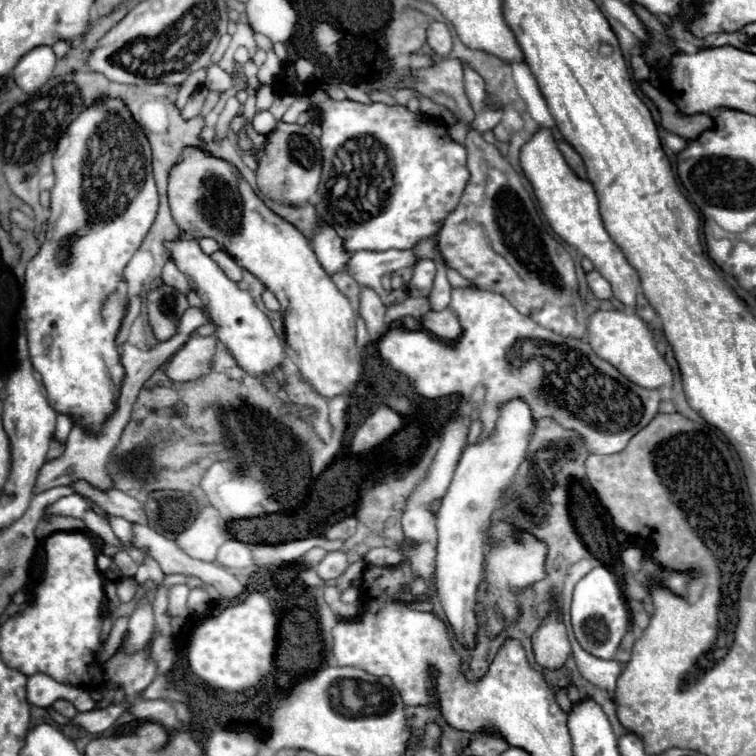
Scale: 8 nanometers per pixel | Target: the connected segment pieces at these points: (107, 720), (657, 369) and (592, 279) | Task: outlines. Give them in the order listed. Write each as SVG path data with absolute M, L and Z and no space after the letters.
M106 709L100 711L88 711L88 713L78 713L72 723L80 729L84 729L90 735L102 735L106 729L114 725L114 719L108 715Z
M596 311L588 319L588 343L592 345L594 353L612 363L624 377L628 377L632 383L646 387L646 389L658 389L658 387L672 387L672 371L664 357L658 353L652 333L648 331L648 325L630 311Z
M590 271L586 275L588 279L588 285L592 289L592 293L598 297L598 299L610 299L612 297L612 289L610 289L610 283L598 273L598 271Z

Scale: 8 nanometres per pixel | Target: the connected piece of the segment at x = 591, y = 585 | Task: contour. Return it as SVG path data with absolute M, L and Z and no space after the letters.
M606 567L592 569L586 577L582 577L576 583L570 615L574 635L584 647L584 651L600 659L614 659L616 649L628 631L628 609L616 577Z

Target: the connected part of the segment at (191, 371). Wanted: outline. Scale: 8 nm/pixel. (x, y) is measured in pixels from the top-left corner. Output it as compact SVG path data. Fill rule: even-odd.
M214 335L190 337L182 349L164 365L166 375L172 381L192 381L210 371L218 339Z

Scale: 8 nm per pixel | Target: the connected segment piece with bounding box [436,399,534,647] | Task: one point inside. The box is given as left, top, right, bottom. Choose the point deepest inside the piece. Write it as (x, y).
(485, 471)

